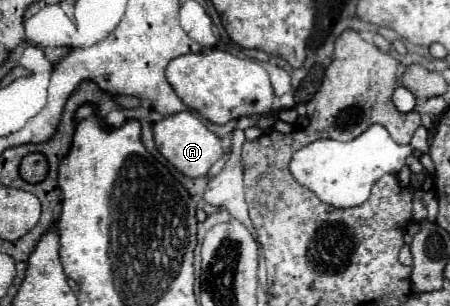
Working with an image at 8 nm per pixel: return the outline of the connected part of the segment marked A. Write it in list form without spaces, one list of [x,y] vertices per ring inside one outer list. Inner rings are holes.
[[[182,111],[158,121],[154,125],[154,141],[158,151],[168,159],[168,163],[186,177],[204,177],[210,167],[224,155],[222,141],[212,131],[208,131],[206,125],[192,111]]]

